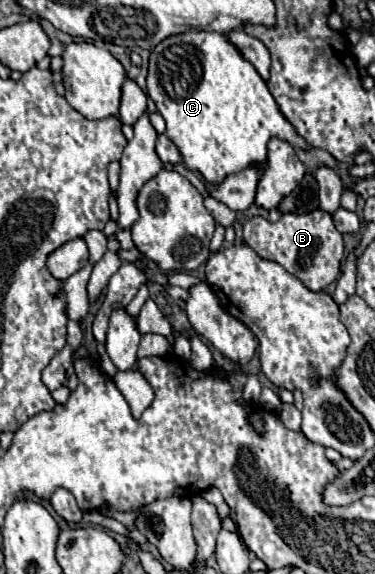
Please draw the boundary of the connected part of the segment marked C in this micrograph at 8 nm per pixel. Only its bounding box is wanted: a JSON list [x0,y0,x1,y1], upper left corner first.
[147,33,309,185]

